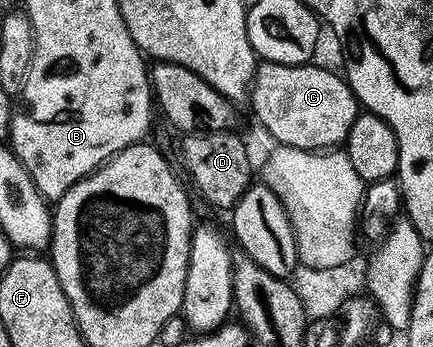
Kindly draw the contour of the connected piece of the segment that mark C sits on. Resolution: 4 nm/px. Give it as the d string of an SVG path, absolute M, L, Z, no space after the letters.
M262 60L253 76L251 102L257 121L274 137L277 145L290 145L296 149L325 151L338 146L351 131L359 112L359 102L340 72L332 73L316 63L284 65L279 62Z

